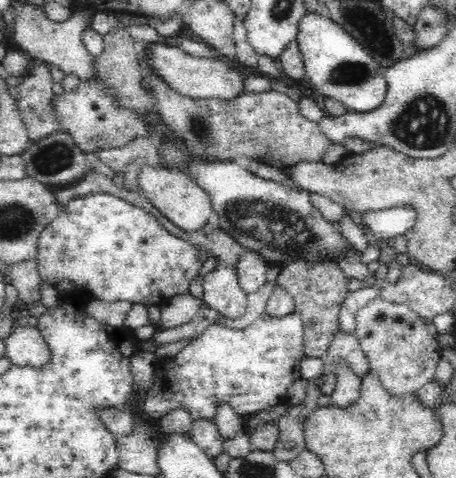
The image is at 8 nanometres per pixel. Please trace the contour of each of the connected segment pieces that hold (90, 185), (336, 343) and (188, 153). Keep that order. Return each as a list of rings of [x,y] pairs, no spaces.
[[[88,172],[80,182],[76,182],[74,186],[68,186],[68,188],[54,188],[54,198],[56,202],[66,208],[68,202],[76,200],[76,198],[84,198],[84,196],[90,196],[90,194],[112,194],[112,196],[118,196],[122,198],[124,202],[130,202],[132,206],[136,208],[142,208],[146,210],[148,214],[152,214],[154,218],[158,218],[158,222],[164,222],[166,216],[160,214],[160,210],[142,194],[142,192],[134,192],[134,190],[126,190],[126,188],[116,188],[108,176],[102,176],[102,174],[96,174],[96,172]]]
[[[336,328],[336,330],[334,330],[334,336],[332,336],[332,342],[330,342],[330,346],[328,346],[328,352],[326,352],[326,360],[324,360],[324,370],[322,370],[322,374],[320,374],[318,378],[314,378],[314,380],[308,380],[308,396],[306,396],[306,402],[304,402],[302,406],[294,406],[292,412],[278,424],[278,428],[280,428],[278,446],[272,450],[278,460],[282,460],[282,462],[292,462],[302,450],[308,448],[308,446],[306,446],[306,436],[304,436],[304,430],[302,430],[302,420],[318,408],[318,400],[320,400],[320,396],[322,396],[320,380],[322,380],[324,376],[336,376],[336,368],[338,368],[340,364],[346,364],[346,368],[350,368],[350,370],[354,372],[354,376],[358,376],[358,378],[364,378],[364,376],[368,374],[368,358],[364,358],[362,348],[358,346],[358,340],[354,338],[354,334],[348,334],[348,332],[344,332],[342,328]]]
[[[144,66],[144,78],[150,78],[160,100],[158,108],[162,122],[172,132],[172,138],[164,140],[158,152],[160,158],[178,172],[186,170],[190,158],[216,162],[212,158],[228,160],[234,156],[248,156],[248,160],[262,160],[280,170],[294,170],[298,162],[322,162],[328,148],[334,146],[334,142],[322,134],[320,124],[302,118],[298,104],[284,92],[268,90],[260,94],[242,94],[230,102],[218,98],[196,100],[174,92],[158,74],[146,70],[150,68]]]

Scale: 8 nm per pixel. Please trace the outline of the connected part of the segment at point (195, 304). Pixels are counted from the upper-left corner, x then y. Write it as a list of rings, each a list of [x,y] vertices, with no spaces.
[[[182,294],[182,296],[174,296],[170,300],[166,300],[162,304],[162,322],[158,326],[158,330],[170,330],[170,328],[178,328],[182,324],[188,324],[198,310],[204,306],[204,302],[196,300],[192,294]]]

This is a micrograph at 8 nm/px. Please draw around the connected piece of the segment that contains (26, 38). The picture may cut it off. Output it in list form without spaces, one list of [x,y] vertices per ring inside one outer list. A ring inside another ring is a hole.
[[[14,2],[16,8],[16,28],[14,38],[16,44],[26,50],[32,60],[40,60],[42,64],[56,66],[66,76],[76,76],[80,82],[92,82],[96,80],[96,66],[94,66],[94,54],[90,54],[84,46],[84,32],[94,22],[94,14],[88,12],[72,12],[72,18],[66,22],[52,22],[46,18],[46,10],[36,10],[32,6],[22,6]]]

